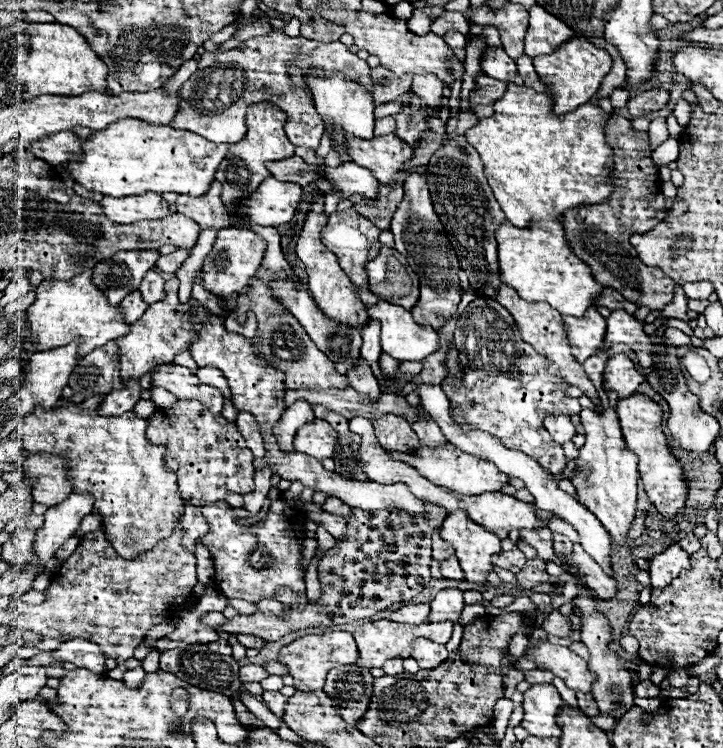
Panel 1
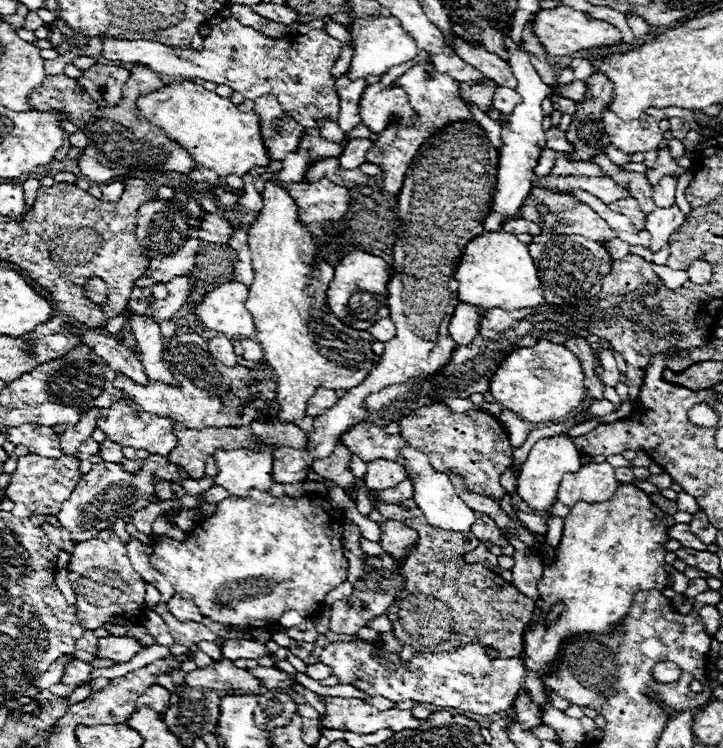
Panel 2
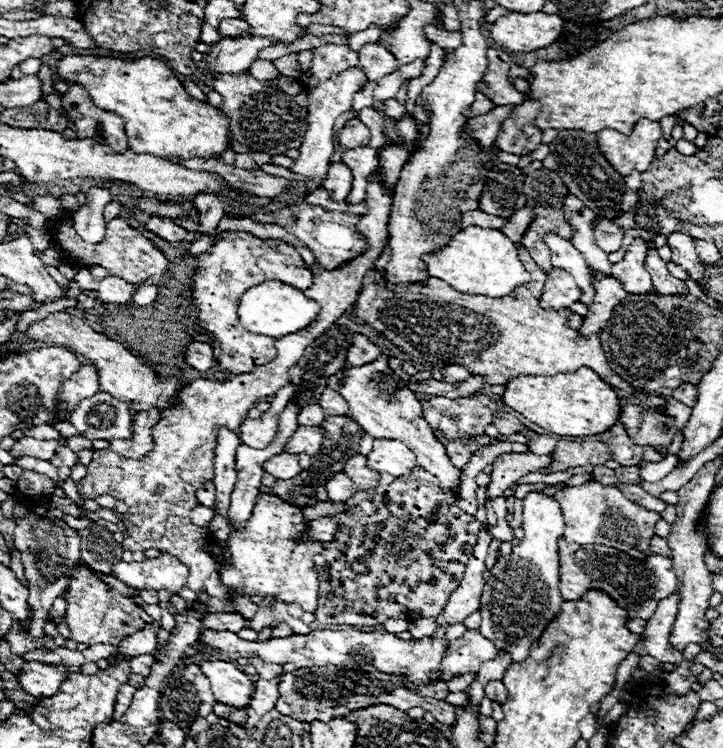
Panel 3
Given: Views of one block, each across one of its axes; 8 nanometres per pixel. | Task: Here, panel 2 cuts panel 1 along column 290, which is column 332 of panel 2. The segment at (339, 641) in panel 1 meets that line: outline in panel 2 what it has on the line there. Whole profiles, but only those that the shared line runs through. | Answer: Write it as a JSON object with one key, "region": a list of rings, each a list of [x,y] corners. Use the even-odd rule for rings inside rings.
{"region":[[[352,640],[352,642],[332,642],[326,644],[324,650],[320,652],[318,658],[322,664],[330,666],[332,676],[338,678],[338,684],[350,684],[356,690],[368,694],[368,696],[384,696],[392,702],[404,702],[404,700],[414,700],[414,702],[424,702],[440,708],[456,708],[464,712],[474,712],[474,714],[496,714],[496,712],[508,712],[512,708],[512,702],[518,694],[520,688],[524,688],[524,678],[526,678],[526,668],[520,658],[498,658],[498,660],[488,660],[484,646],[480,644],[466,644],[462,648],[450,648],[448,652],[432,654],[432,652],[418,652],[414,654],[408,662],[400,658],[400,654],[386,652],[384,648],[378,648],[372,642],[364,640]]]}

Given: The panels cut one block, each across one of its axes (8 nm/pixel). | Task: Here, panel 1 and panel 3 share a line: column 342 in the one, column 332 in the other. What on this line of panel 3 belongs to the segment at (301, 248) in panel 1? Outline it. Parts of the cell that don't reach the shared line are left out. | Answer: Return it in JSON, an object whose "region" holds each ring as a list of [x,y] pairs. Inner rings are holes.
{"region":[[[374,176],[366,188],[364,200],[368,214],[360,216],[358,222],[358,230],[368,240],[368,252],[354,258],[344,268],[332,272],[326,272],[320,268],[320,264],[316,264],[314,284],[312,288],[304,290],[304,294],[320,304],[320,314],[308,328],[276,340],[278,354],[272,364],[256,368],[256,372],[250,374],[238,374],[228,382],[212,382],[200,378],[184,386],[178,394],[178,404],[160,412],[160,420],[156,428],[152,428],[154,448],[142,460],[124,460],[110,448],[94,450],[94,460],[88,466],[88,474],[78,482],[78,494],[82,500],[96,500],[100,494],[110,494],[128,506],[128,512],[124,514],[124,550],[144,552],[148,548],[156,548],[160,552],[168,552],[188,566],[188,588],[206,590],[214,598],[230,598],[228,588],[220,584],[216,562],[204,550],[208,538],[206,530],[190,522],[190,510],[196,506],[196,490],[204,482],[214,480],[214,448],[218,430],[222,426],[238,430],[254,404],[258,404],[264,396],[274,396],[282,386],[290,384],[288,370],[296,364],[296,360],[300,360],[300,356],[304,356],[304,350],[312,344],[312,340],[322,336],[324,330],[332,326],[332,322],[336,322],[346,310],[352,308],[358,298],[364,274],[372,268],[374,260],[380,256],[382,246],[388,240],[386,228],[390,216],[390,200],[392,198],[382,190],[378,182],[378,176]]]}

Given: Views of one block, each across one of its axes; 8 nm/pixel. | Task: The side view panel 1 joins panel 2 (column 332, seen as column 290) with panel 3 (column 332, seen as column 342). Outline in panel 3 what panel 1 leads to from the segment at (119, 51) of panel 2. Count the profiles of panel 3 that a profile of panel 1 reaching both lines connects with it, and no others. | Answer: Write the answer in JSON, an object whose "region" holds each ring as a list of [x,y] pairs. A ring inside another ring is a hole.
{"region":[[[324,44],[312,50],[312,80],[322,84],[324,80],[332,78],[332,74],[340,74],[350,66],[358,66],[358,54],[348,46],[338,44]]]}

